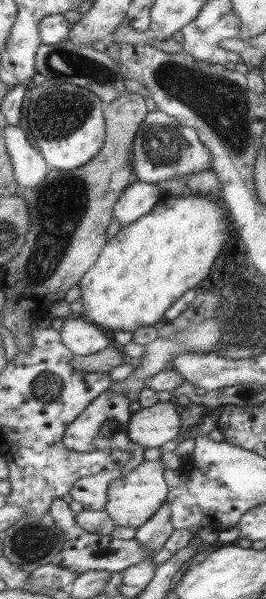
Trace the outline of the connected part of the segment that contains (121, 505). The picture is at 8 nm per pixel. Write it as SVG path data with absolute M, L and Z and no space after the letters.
M160 458L158 460L144 460L131 470L123 472L122 475L112 477L109 486L107 486L107 502L104 504L104 511L113 524L137 528L147 522L155 511L159 510L166 501L169 491L163 478L165 469L166 467Z

